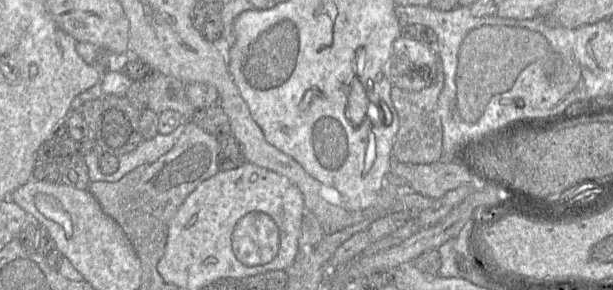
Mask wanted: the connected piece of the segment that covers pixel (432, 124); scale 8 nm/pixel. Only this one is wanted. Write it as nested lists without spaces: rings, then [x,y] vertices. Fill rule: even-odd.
[[[436,65],[430,75],[429,87],[419,91],[391,88],[391,99],[399,117],[399,130],[392,148],[393,160],[406,164],[430,164],[441,160],[442,124],[438,104],[443,79],[443,68],[438,71]]]

